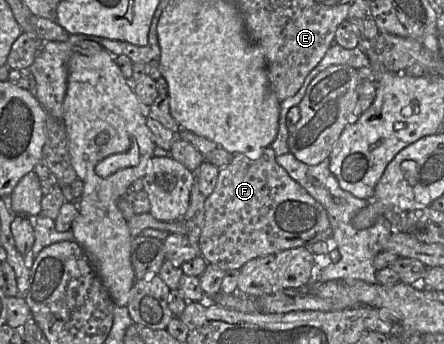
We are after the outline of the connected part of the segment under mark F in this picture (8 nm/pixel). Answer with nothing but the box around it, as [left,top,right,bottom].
[199,147,332,270]

